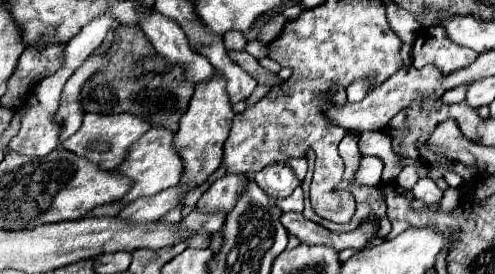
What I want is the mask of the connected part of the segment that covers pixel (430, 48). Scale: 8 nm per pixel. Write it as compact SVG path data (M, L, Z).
M442 26L420 28L414 42L414 68L421 69L426 64L434 64L442 74L450 74L458 68L464 68L476 60L478 54L466 46L458 46L446 38Z

